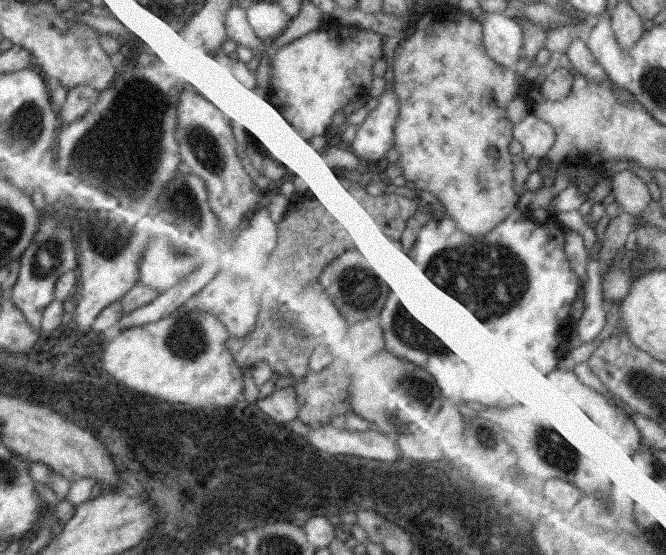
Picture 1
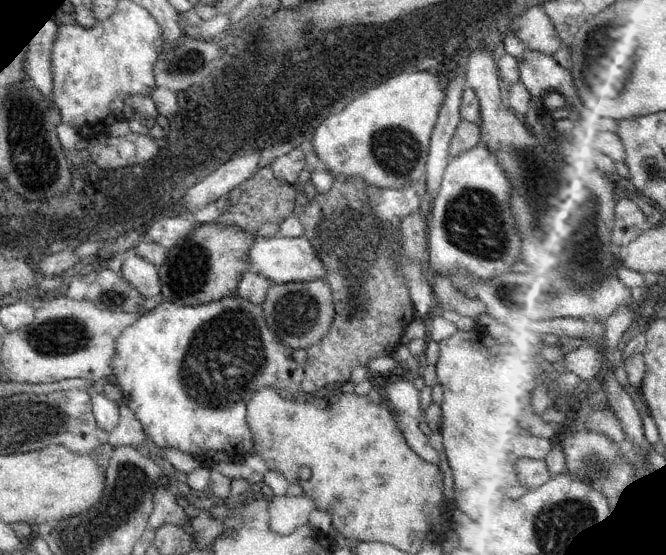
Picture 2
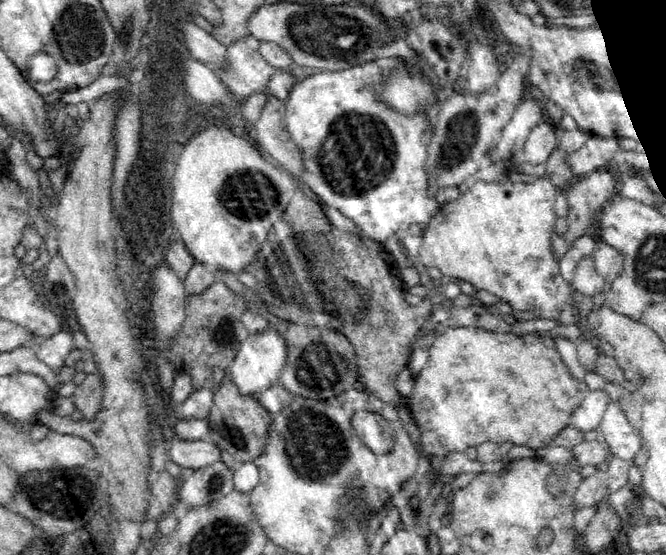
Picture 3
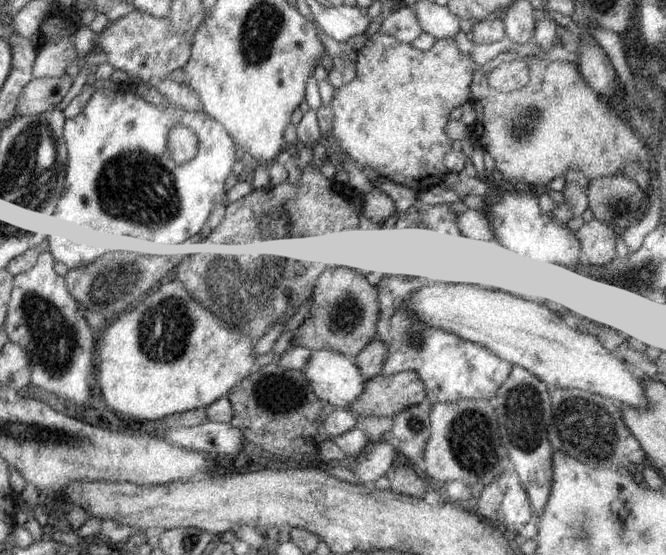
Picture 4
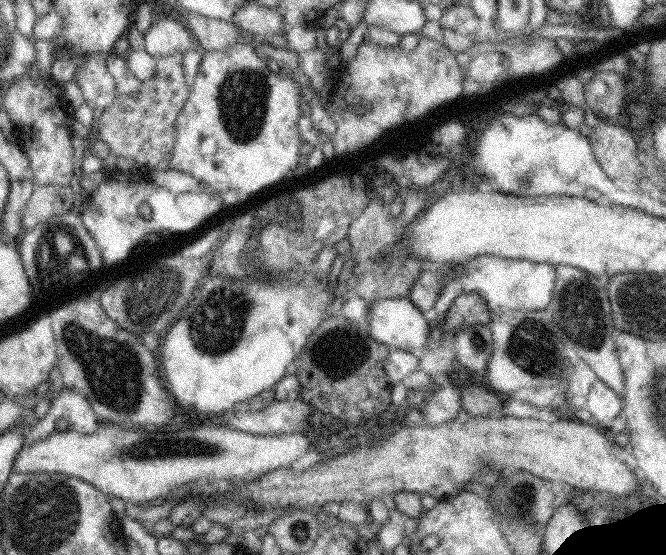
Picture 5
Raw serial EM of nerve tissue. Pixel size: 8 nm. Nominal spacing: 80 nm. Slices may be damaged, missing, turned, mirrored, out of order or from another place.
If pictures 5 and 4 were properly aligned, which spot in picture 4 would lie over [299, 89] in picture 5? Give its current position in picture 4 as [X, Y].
[312, 40]

